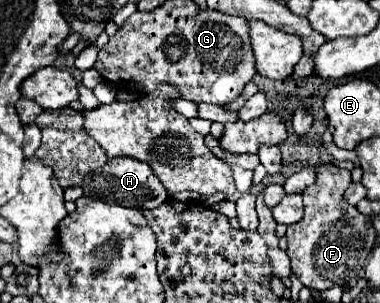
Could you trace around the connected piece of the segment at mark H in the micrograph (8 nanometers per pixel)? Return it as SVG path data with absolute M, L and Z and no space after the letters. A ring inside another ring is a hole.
M130 157L108 159L104 167L100 167L98 171L90 171L90 175L84 177L82 189L86 197L102 199L106 203L118 203L118 205L134 207L134 209L156 209L158 205L166 203L166 199L170 197L166 187L162 187L162 183L156 179L152 167L148 163L130 159Z

